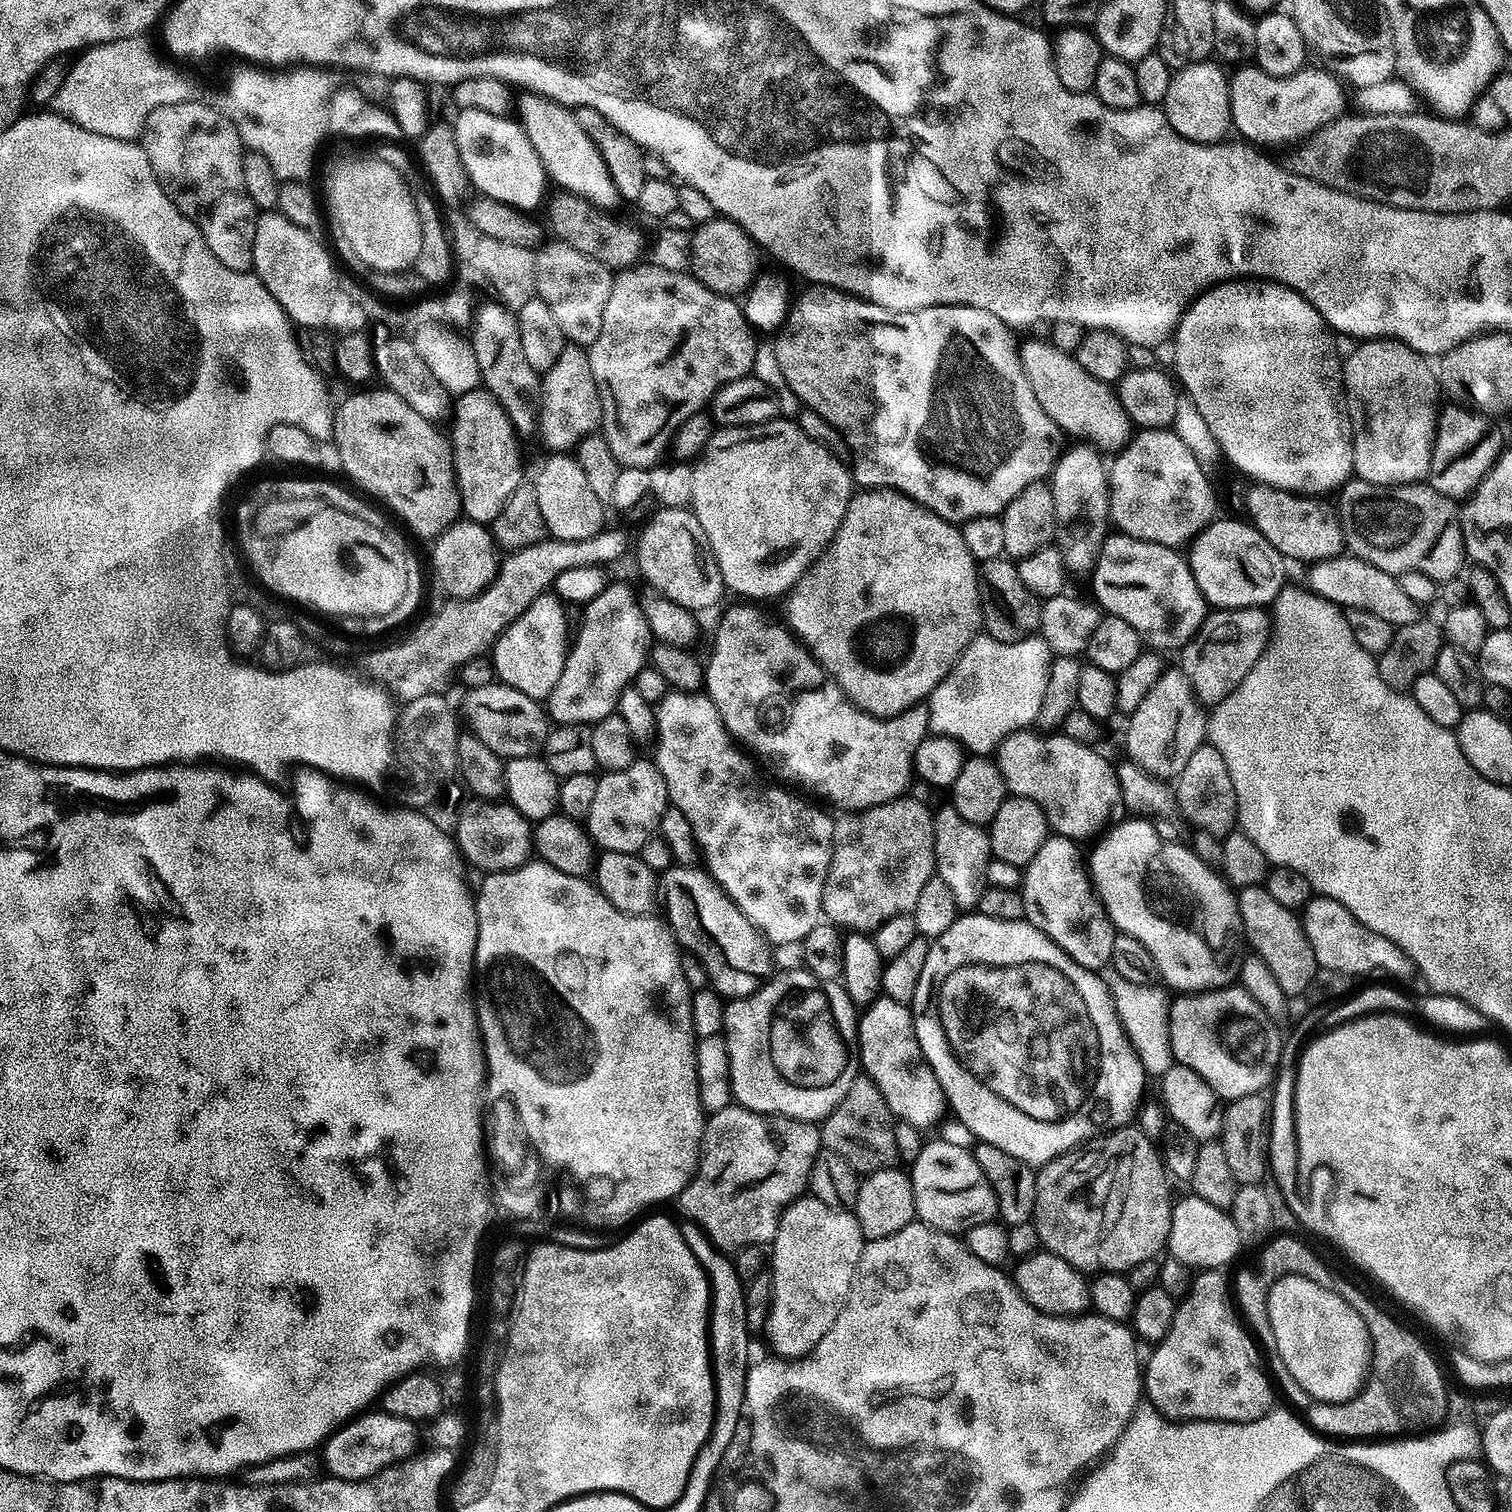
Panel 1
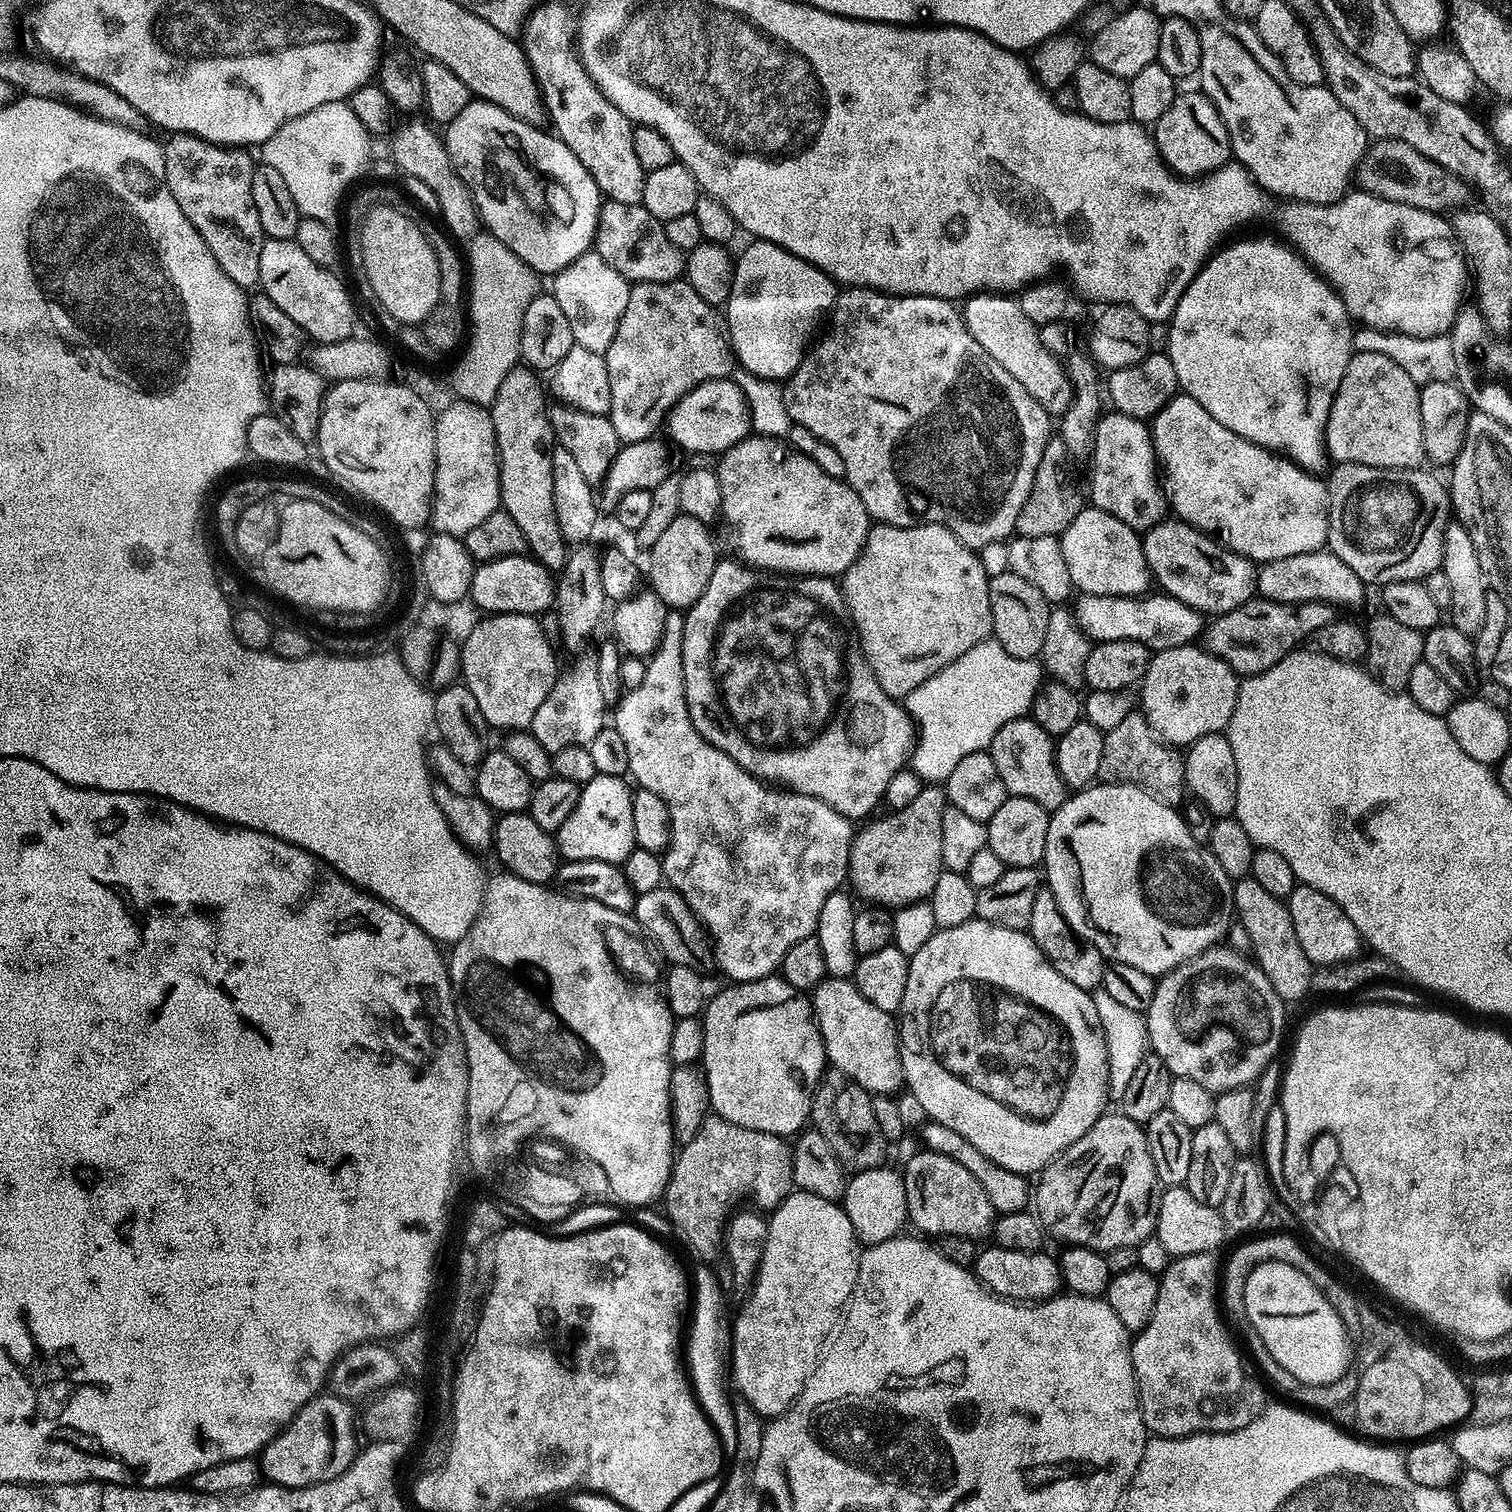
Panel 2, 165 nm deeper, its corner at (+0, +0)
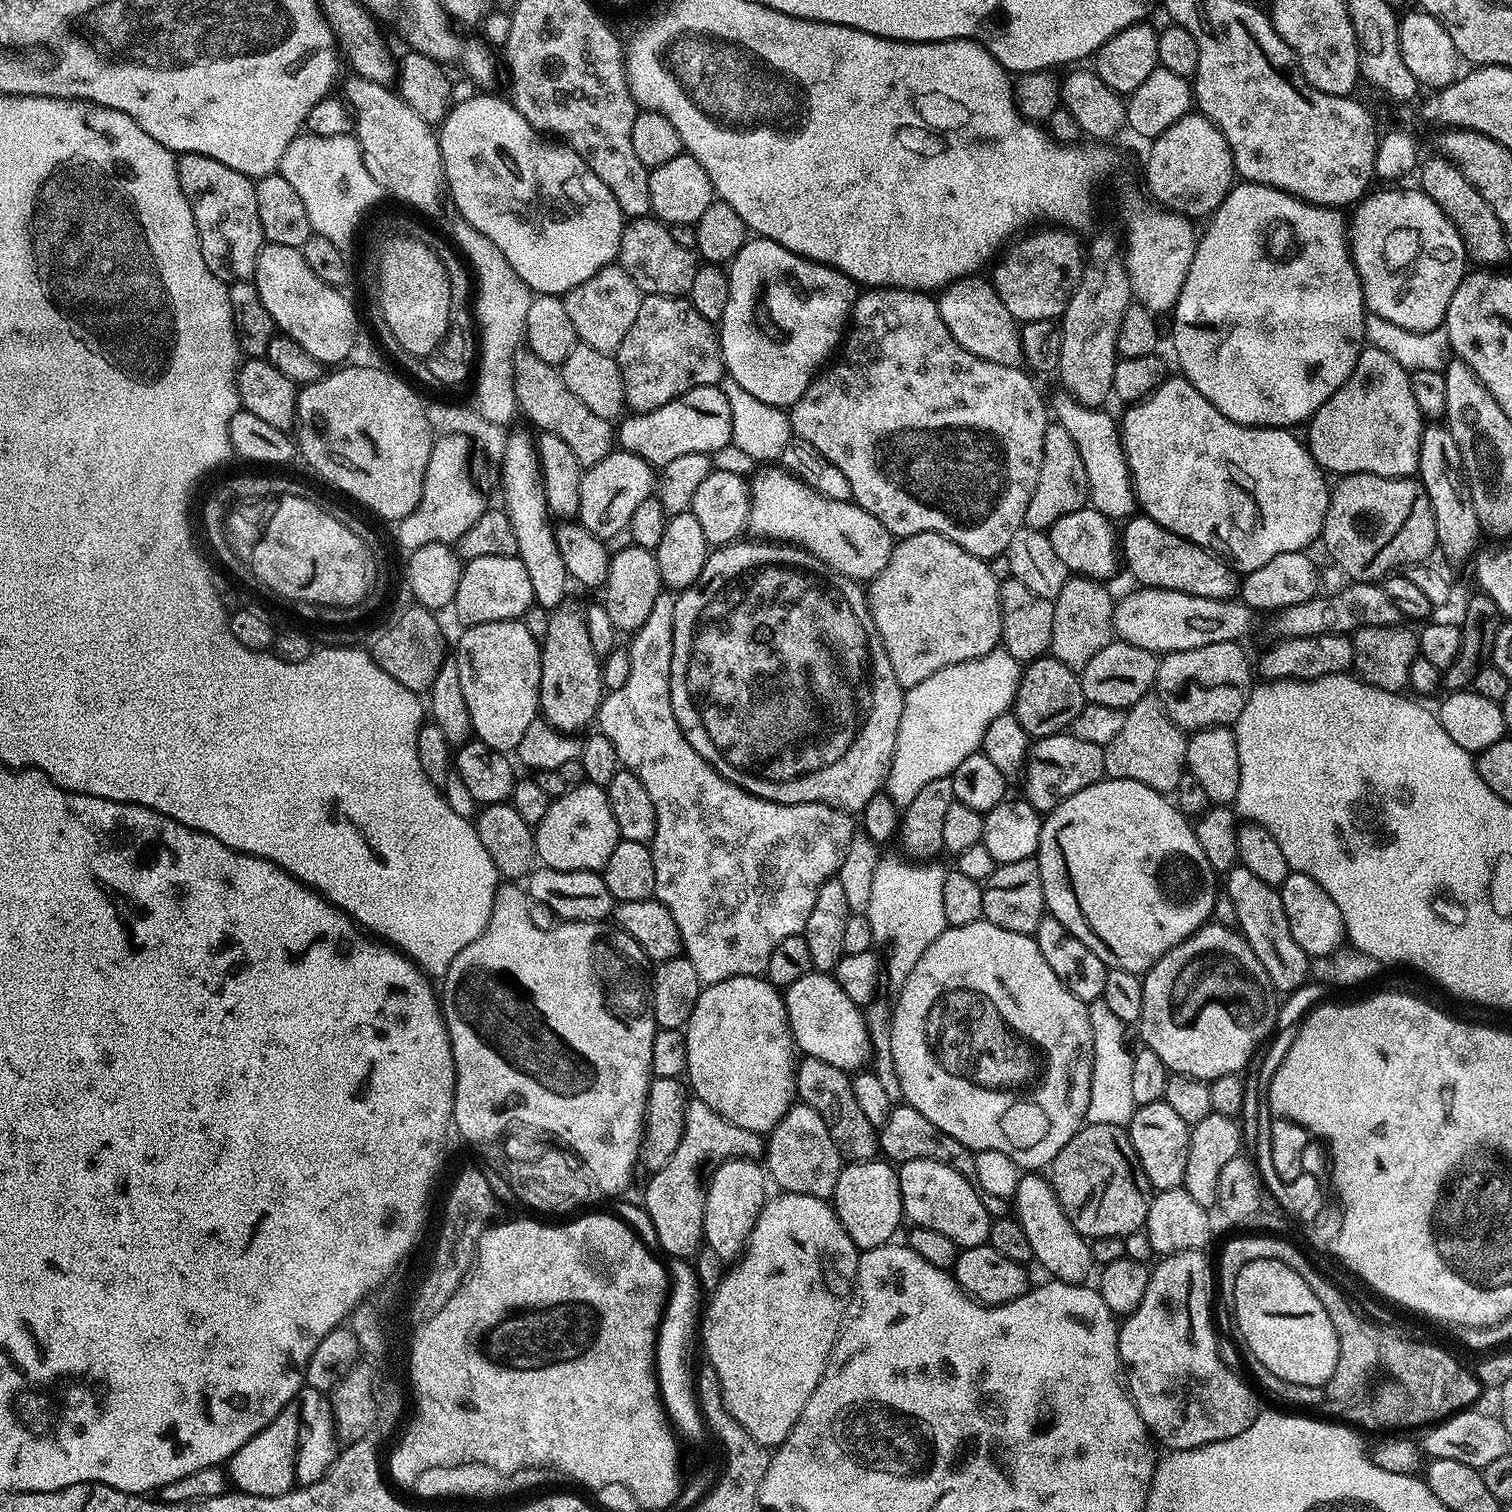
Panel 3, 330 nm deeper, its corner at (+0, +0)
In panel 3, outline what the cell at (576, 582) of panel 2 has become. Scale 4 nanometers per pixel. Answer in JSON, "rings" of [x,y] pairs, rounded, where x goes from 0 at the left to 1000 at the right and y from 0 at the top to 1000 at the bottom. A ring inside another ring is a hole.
{"rings":[[[378,398],[364,407],[361,422],[357,426],[357,468],[359,476],[370,484],[384,485],[389,478],[395,476],[397,464],[401,456],[397,448],[397,435],[390,425],[387,405]]]}

